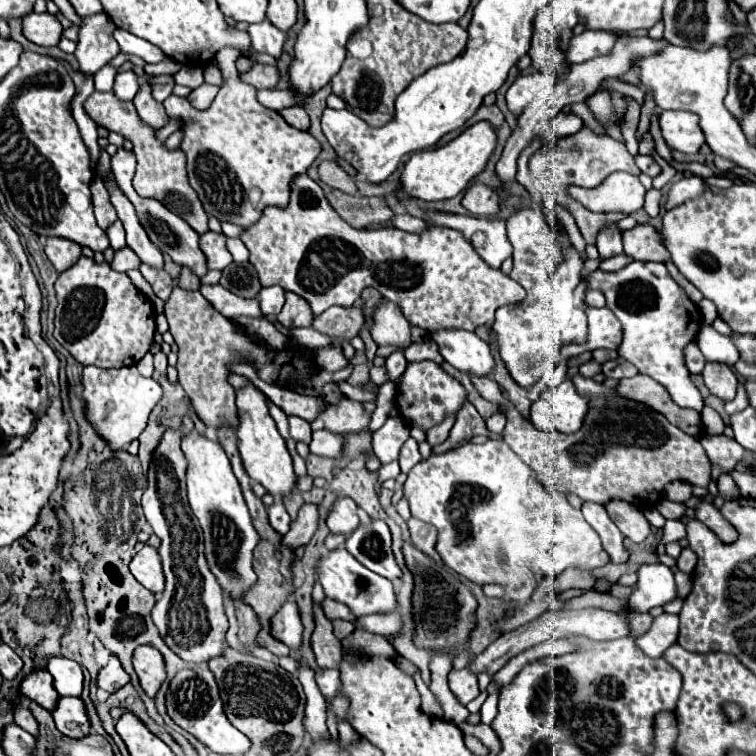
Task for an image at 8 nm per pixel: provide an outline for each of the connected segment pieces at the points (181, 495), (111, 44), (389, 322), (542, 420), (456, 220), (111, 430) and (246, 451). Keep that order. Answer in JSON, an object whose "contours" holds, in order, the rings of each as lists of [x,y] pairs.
{"contours":[[[[185,416],[181,430],[167,430],[163,434],[163,440],[153,452],[153,460],[147,472],[149,484],[143,494],[141,506],[153,532],[161,538],[161,546],[157,548],[157,552],[163,560],[165,574],[165,590],[159,594],[151,618],[159,628],[165,644],[177,656],[181,656],[181,660],[189,664],[199,664],[223,656],[223,650],[227,646],[225,634],[229,630],[229,622],[223,610],[223,590],[211,574],[203,554],[203,532],[199,528],[199,522],[191,516],[191,508],[187,504],[187,460],[181,452],[181,434],[191,430],[193,422],[189,416]]],[[[101,12],[97,16],[83,18],[83,26],[79,28],[79,42],[75,50],[75,58],[79,62],[79,72],[85,76],[93,76],[99,68],[111,62],[121,50],[113,38],[115,24],[111,18]]],[[[381,300],[373,312],[373,324],[369,326],[371,338],[377,342],[377,346],[383,344],[397,344],[397,346],[409,346],[409,322],[399,312],[397,304],[391,304],[389,300]]],[[[571,380],[543,392],[531,406],[531,424],[543,432],[573,434],[587,414],[587,400],[575,392]]],[[[429,212],[429,222],[431,224],[441,224],[447,228],[455,228],[465,234],[467,240],[473,242],[475,234],[483,234],[485,240],[479,248],[479,256],[485,260],[489,268],[499,268],[505,258],[511,256],[511,244],[507,240],[507,230],[505,222],[495,222],[495,220],[477,220],[469,216],[459,216],[459,214],[443,214],[443,212]]],[[[95,366],[83,368],[83,402],[85,418],[93,424],[97,436],[101,436],[111,450],[125,450],[145,430],[153,406],[161,398],[161,386],[151,378],[143,378],[135,366],[119,370],[103,370]]],[[[247,384],[239,390],[237,394],[237,416],[239,416],[239,428],[237,428],[237,438],[239,438],[239,456],[243,460],[245,472],[257,480],[271,496],[287,496],[295,488],[295,472],[293,472],[293,462],[287,452],[285,440],[281,438],[275,420],[269,414],[269,404],[267,398],[261,390],[257,390],[253,384]]]]}

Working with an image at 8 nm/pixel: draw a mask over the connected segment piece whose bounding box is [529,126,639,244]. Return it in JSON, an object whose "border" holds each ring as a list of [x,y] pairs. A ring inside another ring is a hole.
{"border":[[[583,126],[577,134],[567,136],[567,138],[559,138],[555,150],[551,152],[541,152],[541,154],[533,154],[531,162],[529,162],[529,170],[533,176],[537,176],[543,184],[549,184],[555,192],[555,200],[559,206],[563,206],[565,210],[569,210],[579,226],[579,232],[583,234],[587,244],[595,242],[597,232],[609,221],[617,222],[626,215],[621,212],[612,213],[593,213],[587,212],[577,200],[571,200],[571,196],[567,196],[567,188],[573,186],[581,186],[581,188],[593,188],[597,186],[597,182],[603,182],[603,178],[607,178],[611,172],[623,170],[629,172],[633,176],[639,176],[639,168],[633,160],[633,156],[629,154],[629,150],[625,148],[623,142],[613,142],[611,136],[599,136],[593,134],[587,126]],[[537,164],[541,164],[537,168]]]}

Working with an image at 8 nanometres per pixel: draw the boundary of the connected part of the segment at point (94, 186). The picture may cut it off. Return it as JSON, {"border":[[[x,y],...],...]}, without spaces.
{"border":[[[96,176],[92,182],[90,191],[94,215],[97,224],[99,224],[103,230],[107,230],[107,228],[118,219],[118,216],[110,202],[109,193],[104,186],[102,178]]]}

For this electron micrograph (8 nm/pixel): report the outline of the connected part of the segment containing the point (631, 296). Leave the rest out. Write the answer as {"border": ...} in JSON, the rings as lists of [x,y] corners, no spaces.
{"border":[[[631,262],[617,272],[595,270],[587,276],[589,288],[597,288],[607,298],[607,308],[619,318],[623,326],[623,340],[619,356],[629,360],[639,374],[651,376],[667,388],[671,400],[681,408],[703,412],[703,398],[685,368],[683,350],[687,342],[699,332],[701,314],[689,296],[669,276],[661,262]]]}

